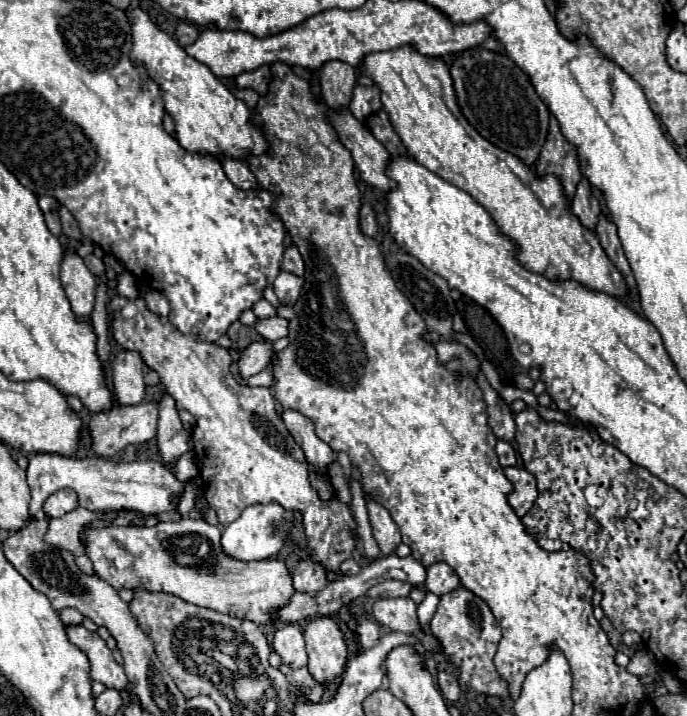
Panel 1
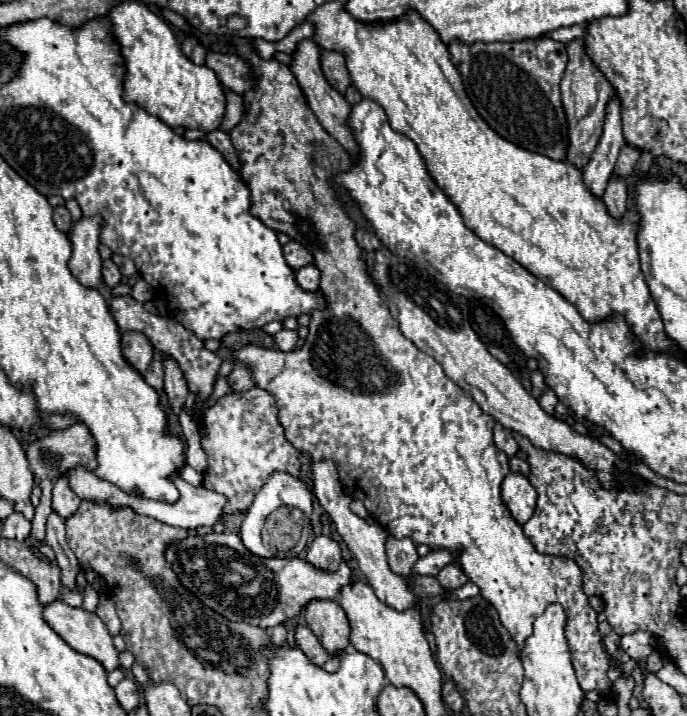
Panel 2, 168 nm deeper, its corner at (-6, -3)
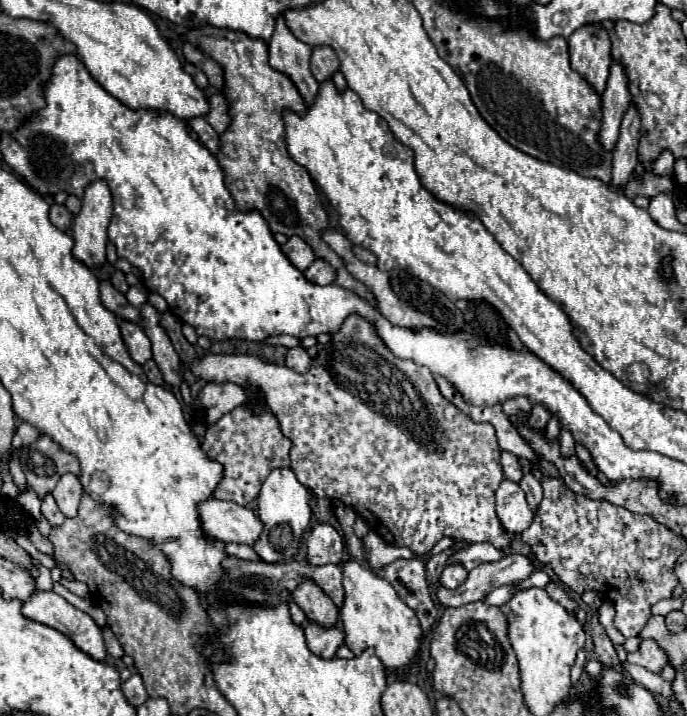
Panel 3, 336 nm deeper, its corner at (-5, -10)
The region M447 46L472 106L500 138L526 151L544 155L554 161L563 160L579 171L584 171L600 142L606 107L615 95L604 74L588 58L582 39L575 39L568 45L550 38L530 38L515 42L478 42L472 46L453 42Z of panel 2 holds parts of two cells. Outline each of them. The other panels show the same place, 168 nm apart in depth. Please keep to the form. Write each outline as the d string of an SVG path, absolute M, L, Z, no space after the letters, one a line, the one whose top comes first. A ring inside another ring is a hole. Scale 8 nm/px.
M530 38L472 46L453 42L447 46L472 106L500 138L554 161L565 158L568 136L560 82L568 63L566 44Z
M575 39L566 45L566 54L568 63L560 82L561 103L564 108L568 136L568 146L563 161L583 172L600 142L606 107L615 95L604 74L601 74L588 58L582 39Z

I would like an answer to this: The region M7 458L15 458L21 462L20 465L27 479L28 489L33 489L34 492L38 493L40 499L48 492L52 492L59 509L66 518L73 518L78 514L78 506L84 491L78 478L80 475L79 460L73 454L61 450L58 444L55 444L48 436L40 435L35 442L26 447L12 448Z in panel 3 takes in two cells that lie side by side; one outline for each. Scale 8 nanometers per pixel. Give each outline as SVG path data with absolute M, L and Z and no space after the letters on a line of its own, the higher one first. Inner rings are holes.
M40 435L26 447L12 448L8 459L19 460L28 483L28 489L40 495L40 499L52 492L59 478L66 473L80 475L79 460L59 448L51 438Z
M72 473L63 474L52 493L59 509L66 518L73 518L78 514L78 506L84 493L78 475Z

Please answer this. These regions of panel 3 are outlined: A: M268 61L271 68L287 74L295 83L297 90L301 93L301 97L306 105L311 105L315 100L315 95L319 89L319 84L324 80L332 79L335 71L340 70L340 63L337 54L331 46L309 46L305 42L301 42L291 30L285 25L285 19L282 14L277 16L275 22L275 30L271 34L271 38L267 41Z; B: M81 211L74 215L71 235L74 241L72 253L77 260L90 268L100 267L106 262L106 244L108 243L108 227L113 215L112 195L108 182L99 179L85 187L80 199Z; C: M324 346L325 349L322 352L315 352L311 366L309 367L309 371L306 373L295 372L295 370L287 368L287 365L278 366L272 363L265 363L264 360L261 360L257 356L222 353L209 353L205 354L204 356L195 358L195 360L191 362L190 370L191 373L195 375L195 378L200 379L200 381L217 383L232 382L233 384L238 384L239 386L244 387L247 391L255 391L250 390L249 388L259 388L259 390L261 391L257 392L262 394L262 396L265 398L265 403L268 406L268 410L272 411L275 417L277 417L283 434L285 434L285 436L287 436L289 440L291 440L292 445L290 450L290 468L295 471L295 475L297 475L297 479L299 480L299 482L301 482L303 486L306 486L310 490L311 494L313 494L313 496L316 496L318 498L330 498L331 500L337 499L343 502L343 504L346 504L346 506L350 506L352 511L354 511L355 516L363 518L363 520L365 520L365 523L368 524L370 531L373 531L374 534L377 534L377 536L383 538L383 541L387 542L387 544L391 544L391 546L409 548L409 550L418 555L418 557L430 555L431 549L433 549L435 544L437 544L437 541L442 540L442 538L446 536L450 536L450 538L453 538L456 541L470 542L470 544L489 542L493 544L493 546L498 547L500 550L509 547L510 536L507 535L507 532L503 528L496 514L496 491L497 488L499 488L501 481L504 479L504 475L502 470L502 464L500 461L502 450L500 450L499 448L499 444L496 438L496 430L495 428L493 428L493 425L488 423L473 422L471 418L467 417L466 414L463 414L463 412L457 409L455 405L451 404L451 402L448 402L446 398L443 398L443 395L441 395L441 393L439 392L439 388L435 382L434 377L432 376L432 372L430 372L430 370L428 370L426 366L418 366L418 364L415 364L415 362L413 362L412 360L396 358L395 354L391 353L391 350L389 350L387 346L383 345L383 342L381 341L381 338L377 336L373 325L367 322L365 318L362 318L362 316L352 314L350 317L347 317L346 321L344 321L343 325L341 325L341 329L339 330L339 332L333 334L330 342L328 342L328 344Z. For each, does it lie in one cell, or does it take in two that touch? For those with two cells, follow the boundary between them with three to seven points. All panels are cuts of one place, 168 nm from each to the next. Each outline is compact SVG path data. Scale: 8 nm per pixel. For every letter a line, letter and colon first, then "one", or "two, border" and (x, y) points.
A: two, border (313, 47), (309, 58), (309, 69), (310, 73), (320, 82)
B: one
C: one

